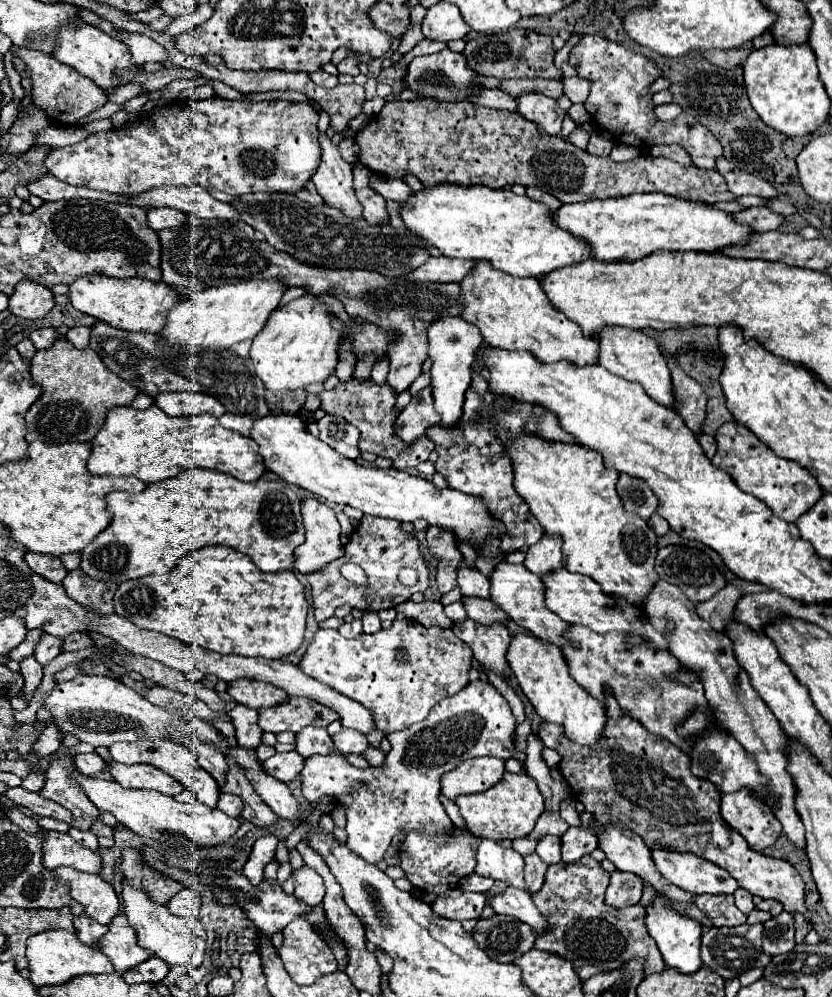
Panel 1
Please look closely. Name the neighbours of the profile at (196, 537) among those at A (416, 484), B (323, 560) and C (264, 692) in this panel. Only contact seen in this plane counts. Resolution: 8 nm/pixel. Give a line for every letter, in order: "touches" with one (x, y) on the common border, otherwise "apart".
A: touches (284, 480)
B: touches (304, 534)
C: apart

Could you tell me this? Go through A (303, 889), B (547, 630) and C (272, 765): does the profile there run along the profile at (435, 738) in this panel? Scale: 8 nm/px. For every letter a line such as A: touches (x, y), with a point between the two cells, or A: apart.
A: apart
B: apart
C: touches (303, 767)

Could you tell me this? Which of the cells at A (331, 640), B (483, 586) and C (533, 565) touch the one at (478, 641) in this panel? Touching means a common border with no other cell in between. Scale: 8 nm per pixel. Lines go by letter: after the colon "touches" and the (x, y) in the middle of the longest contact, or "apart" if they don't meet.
A: touches (462, 641)
B: apart
C: apart

